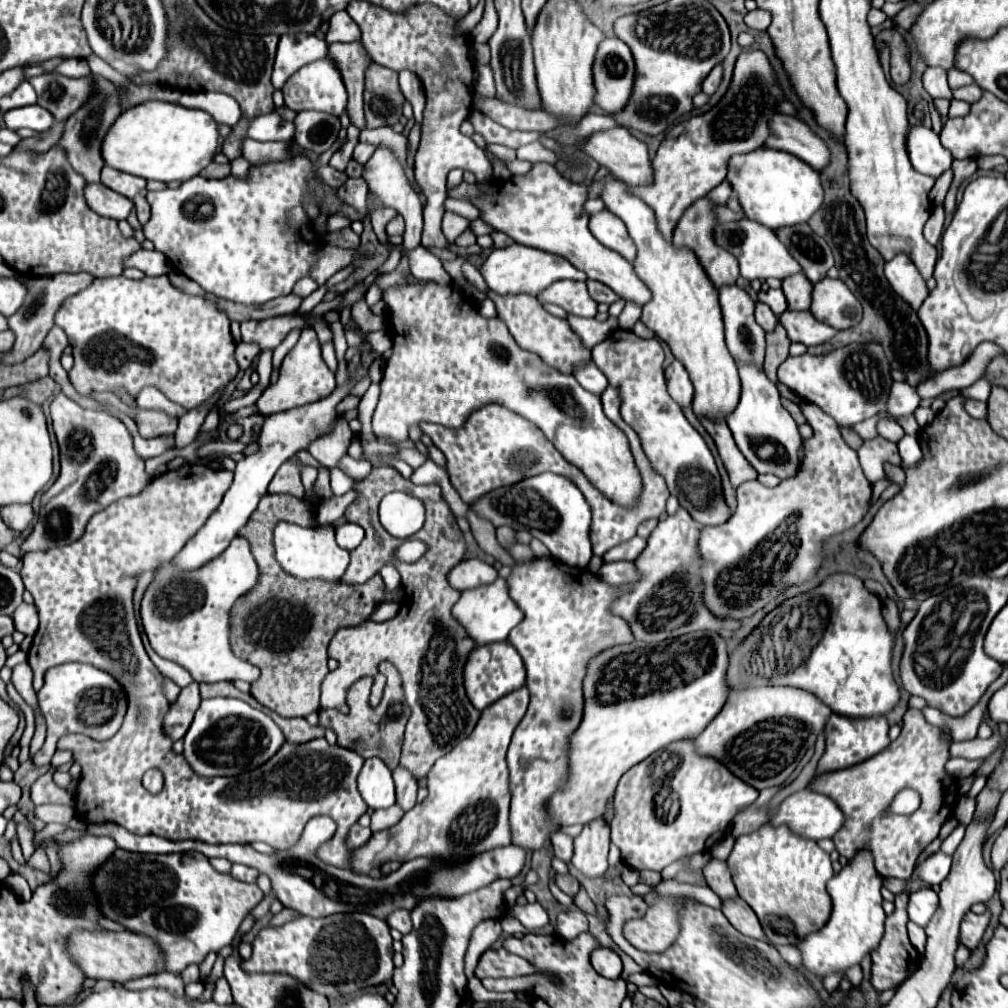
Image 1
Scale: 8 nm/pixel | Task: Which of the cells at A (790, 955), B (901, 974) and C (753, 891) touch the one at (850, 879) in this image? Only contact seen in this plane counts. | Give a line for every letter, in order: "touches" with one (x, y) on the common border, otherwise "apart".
A: touches (800, 955)
B: touches (882, 935)
C: touches (830, 913)

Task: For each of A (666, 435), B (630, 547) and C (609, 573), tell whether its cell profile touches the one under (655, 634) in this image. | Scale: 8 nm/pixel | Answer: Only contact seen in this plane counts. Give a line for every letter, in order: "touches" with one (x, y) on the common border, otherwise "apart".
A: touches (691, 516)
B: touches (642, 551)
C: touches (639, 572)

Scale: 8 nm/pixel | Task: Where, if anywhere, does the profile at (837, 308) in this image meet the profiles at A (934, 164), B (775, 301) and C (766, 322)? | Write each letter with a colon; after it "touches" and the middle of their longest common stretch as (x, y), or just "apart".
A: apart
B: apart
C: apart

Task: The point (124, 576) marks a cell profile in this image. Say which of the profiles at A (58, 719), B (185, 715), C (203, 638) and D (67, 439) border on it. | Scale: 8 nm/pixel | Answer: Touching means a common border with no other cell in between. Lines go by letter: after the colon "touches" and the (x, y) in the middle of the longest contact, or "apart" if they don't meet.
A: touches (105, 671)
B: touches (165, 713)
C: touches (162, 564)
D: touches (89, 520)

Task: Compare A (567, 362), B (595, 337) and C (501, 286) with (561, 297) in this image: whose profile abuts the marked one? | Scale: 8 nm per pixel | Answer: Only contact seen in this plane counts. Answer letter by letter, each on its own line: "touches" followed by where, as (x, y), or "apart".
A: touches (539, 300)
B: touches (581, 316)
C: touches (560, 280)

